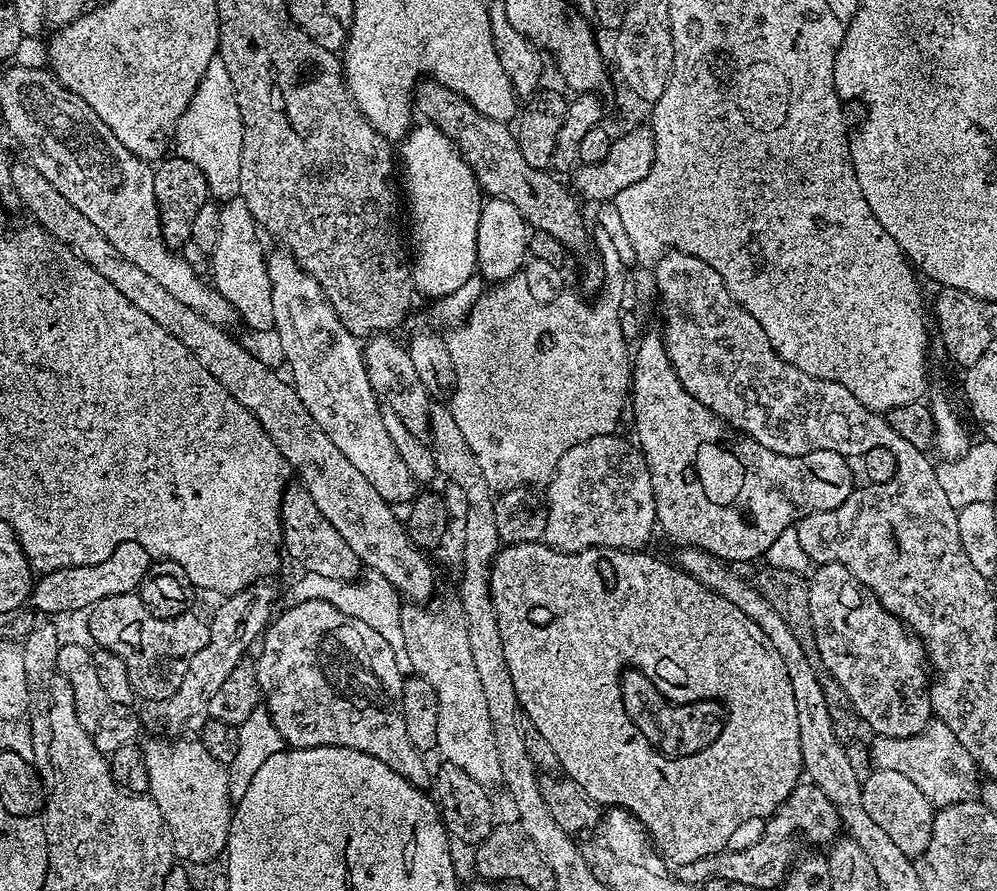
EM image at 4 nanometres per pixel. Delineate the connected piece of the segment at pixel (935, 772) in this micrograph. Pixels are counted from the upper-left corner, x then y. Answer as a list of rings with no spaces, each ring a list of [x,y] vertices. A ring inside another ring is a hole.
[[[931,719],[919,736],[910,738],[892,738],[894,744],[900,744],[900,748],[894,748],[892,762],[884,764],[882,770],[898,770],[922,790],[924,797],[937,809],[949,808],[951,804],[960,804],[964,800],[973,799],[978,792],[978,769],[976,759],[969,754],[966,746],[954,738],[954,730],[946,726],[946,722]]]

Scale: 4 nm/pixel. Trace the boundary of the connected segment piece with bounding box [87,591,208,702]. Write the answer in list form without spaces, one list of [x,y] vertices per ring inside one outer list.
[[[135,591],[114,594],[94,604],[88,616],[88,632],[104,650],[111,650],[126,662],[132,689],[140,700],[166,702],[178,690],[186,666],[208,641],[208,624],[200,621],[192,610],[184,610],[167,618],[151,612]]]

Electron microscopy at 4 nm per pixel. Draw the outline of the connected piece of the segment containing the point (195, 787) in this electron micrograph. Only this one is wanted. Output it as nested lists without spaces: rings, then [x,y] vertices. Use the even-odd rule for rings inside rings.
[[[199,738],[143,741],[149,772],[147,795],[162,810],[172,835],[172,851],[180,862],[204,864],[228,847],[234,802],[230,798],[228,770],[206,750]]]

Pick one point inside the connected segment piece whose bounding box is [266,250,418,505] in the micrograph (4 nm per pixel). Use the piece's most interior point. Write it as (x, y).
(327, 362)

